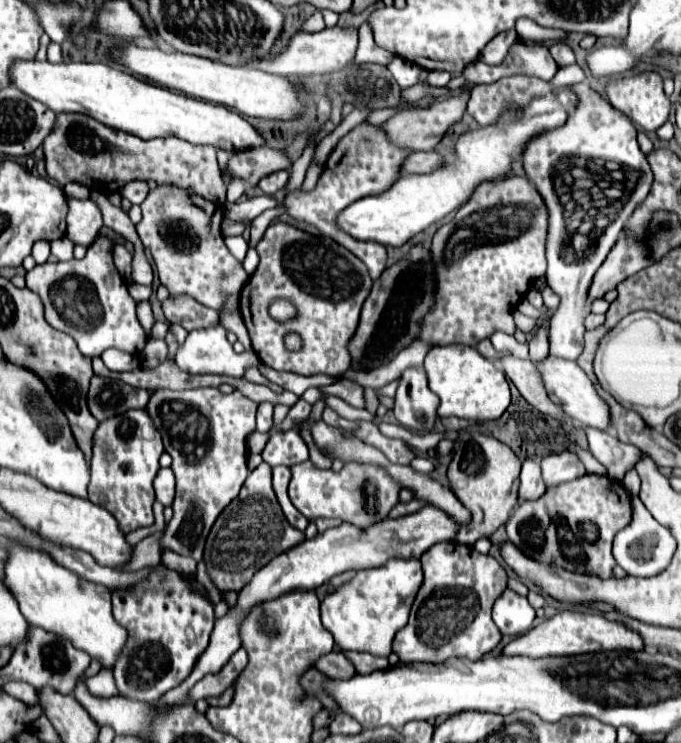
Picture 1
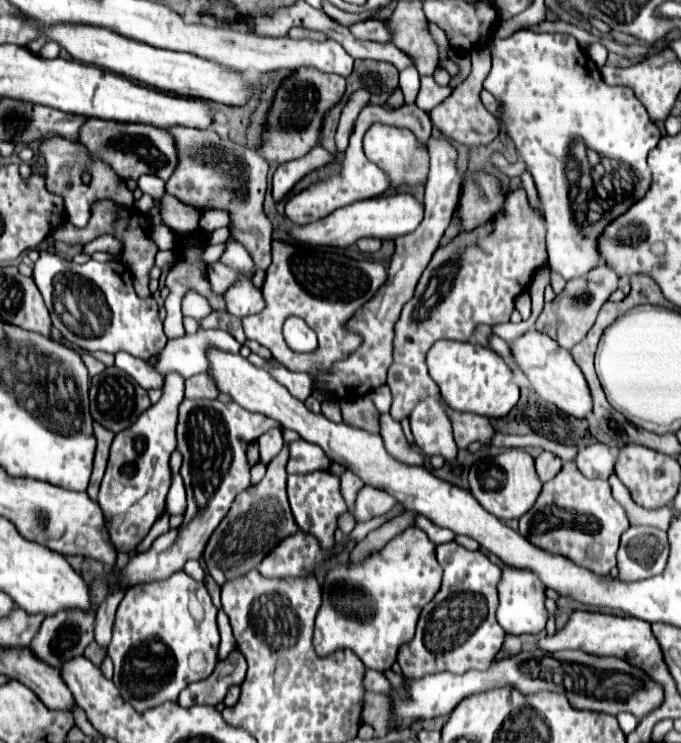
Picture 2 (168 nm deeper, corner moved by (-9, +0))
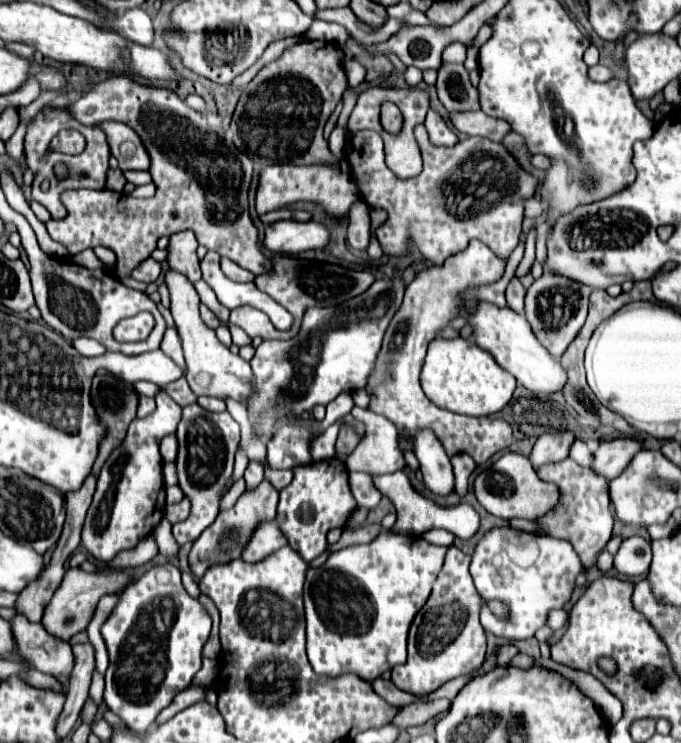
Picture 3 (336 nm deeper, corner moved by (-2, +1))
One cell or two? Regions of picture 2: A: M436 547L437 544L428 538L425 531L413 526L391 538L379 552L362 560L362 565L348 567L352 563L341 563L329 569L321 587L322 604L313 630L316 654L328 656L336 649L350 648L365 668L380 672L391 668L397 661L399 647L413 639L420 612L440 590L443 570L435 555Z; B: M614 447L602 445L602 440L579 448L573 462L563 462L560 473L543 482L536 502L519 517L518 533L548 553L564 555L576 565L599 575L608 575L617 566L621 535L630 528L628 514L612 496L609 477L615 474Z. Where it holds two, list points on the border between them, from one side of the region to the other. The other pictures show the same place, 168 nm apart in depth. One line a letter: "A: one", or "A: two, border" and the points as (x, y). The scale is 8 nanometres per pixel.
A: one
B: two, border (573, 461), (575, 466), (588, 478), (606, 480)

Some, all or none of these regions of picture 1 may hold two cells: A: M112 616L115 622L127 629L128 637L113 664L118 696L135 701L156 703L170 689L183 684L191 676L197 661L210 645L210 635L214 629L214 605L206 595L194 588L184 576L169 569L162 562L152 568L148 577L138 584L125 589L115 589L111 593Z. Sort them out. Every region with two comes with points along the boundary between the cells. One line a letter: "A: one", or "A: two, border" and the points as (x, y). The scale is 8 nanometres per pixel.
A: one

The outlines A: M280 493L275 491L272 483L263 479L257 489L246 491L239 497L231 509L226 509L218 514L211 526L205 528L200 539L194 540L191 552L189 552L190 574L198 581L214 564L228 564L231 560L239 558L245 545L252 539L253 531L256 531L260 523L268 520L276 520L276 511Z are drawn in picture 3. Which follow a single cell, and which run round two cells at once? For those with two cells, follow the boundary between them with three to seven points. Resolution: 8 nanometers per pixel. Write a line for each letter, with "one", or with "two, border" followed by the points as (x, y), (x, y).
A: one

